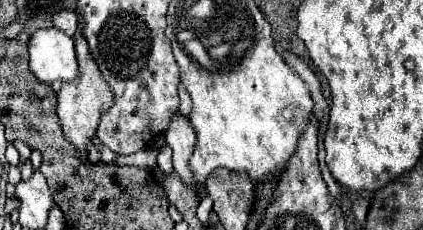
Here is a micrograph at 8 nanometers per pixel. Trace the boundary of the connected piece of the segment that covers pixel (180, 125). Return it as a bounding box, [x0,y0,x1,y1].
[164,111,196,187]

